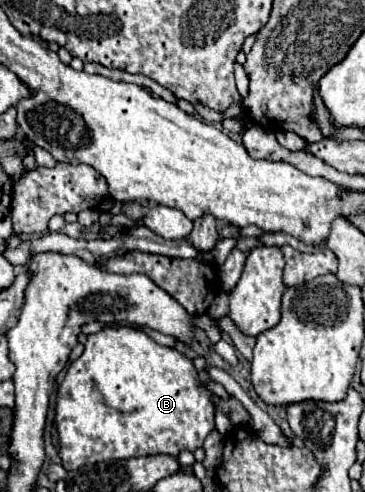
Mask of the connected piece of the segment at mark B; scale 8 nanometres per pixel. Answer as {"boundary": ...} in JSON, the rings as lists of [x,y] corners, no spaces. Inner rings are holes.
{"boundary":[[[103,327],[99,333],[93,333],[93,335],[87,337],[83,355],[77,361],[73,361],[71,367],[67,369],[65,379],[61,381],[61,385],[57,389],[53,423],[55,423],[57,433],[59,433],[59,443],[61,443],[59,455],[63,459],[63,467],[67,471],[73,471],[73,469],[79,469],[83,465],[95,465],[95,463],[101,463],[101,461],[149,457],[149,455],[155,455],[155,453],[177,457],[181,451],[195,451],[197,447],[203,445],[205,437],[215,429],[213,415],[215,415],[215,405],[211,405],[211,397],[207,397],[207,393],[203,393],[203,389],[199,389],[199,373],[197,373],[197,369],[195,369],[195,365],[193,365],[193,361],[189,357],[185,357],[183,353],[179,353],[173,347],[163,347],[163,345],[155,343],[141,329],[133,329],[133,327]]]}

